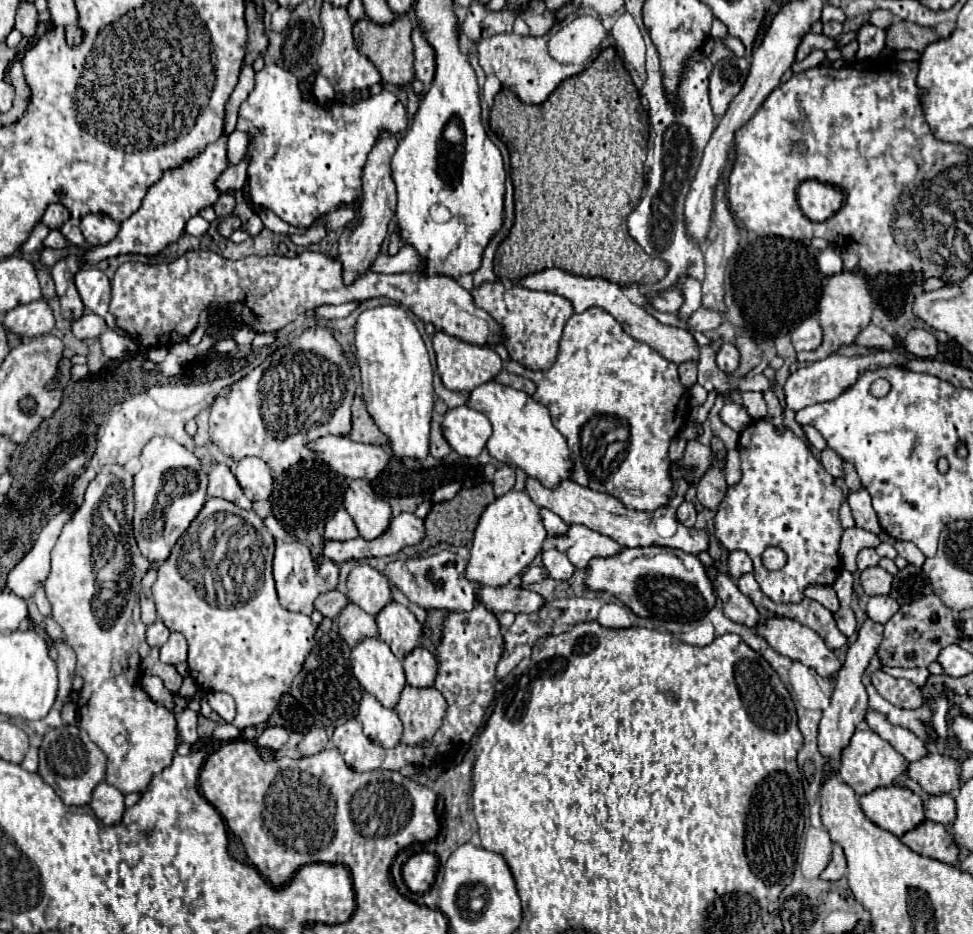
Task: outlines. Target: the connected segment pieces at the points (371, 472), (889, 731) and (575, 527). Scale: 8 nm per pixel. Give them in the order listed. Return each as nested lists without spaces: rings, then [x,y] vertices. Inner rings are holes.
[[[326,436],[310,444],[320,458],[338,474],[354,480],[376,480],[390,462],[390,454],[382,446],[360,444],[344,436]]]
[[[868,708],[864,718],[866,718],[870,730],[874,730],[880,738],[890,742],[890,746],[894,750],[898,750],[908,762],[916,762],[916,760],[920,760],[920,758],[924,758],[928,754],[928,744],[922,738],[918,738],[914,732],[910,732],[904,726],[892,724],[886,718],[886,714]]]
[[[572,524],[566,536],[554,538],[552,542],[580,570],[588,568],[588,560],[592,558],[610,558],[622,552],[622,546],[616,540],[580,524]]]

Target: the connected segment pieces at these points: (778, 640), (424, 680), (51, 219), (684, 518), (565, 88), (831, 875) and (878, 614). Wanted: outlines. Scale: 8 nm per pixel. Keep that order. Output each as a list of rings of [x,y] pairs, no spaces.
[[[772,618],[756,628],[760,636],[780,654],[802,662],[816,670],[822,678],[834,680],[842,668],[842,662],[826,648],[824,640],[812,630],[790,618]]]
[[[424,646],[414,648],[414,652],[410,652],[410,656],[406,656],[402,660],[402,664],[404,664],[406,680],[410,686],[414,686],[414,688],[432,688],[434,686],[438,662],[436,662],[434,654],[428,652]]]
[[[48,204],[42,222],[44,222],[48,228],[60,228],[68,218],[70,218],[70,212],[68,212],[62,204]]]
[[[684,500],[684,502],[680,504],[680,508],[678,508],[678,520],[680,520],[684,526],[688,526],[688,528],[692,528],[692,526],[696,524],[696,508],[694,508],[692,502]]]
[[[614,48],[602,50],[584,72],[564,80],[544,104],[524,104],[510,88],[502,88],[490,112],[490,128],[510,148],[510,178],[514,184],[514,226],[494,254],[498,278],[516,282],[552,266],[576,276],[598,276],[618,286],[630,286],[632,282],[652,284],[666,276],[668,262],[646,254],[626,230],[626,218],[638,206],[646,184],[644,162],[650,124],[640,104],[640,94],[618,54],[614,72]]]
[[[834,844],[832,860],[826,866],[826,870],[820,874],[820,878],[822,880],[828,880],[828,882],[834,882],[834,880],[840,880],[844,874],[846,874],[846,858],[844,858],[842,848],[838,844]]]
[[[872,596],[868,602],[868,618],[878,622],[878,624],[886,624],[896,612],[898,612],[898,602],[890,596]]]

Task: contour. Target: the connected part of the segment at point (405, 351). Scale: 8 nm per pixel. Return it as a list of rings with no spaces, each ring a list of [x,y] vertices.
[[[386,304],[364,310],[356,320],[356,358],[362,372],[362,392],[370,416],[388,436],[396,456],[424,460],[432,420],[432,366],[424,340],[402,306]]]

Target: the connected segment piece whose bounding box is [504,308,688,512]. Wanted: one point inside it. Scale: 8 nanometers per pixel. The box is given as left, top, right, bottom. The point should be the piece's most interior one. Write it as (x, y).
(618, 403)

